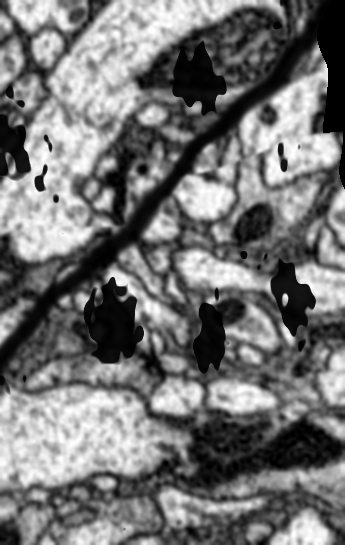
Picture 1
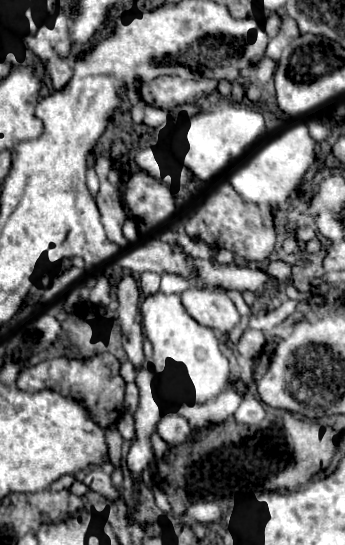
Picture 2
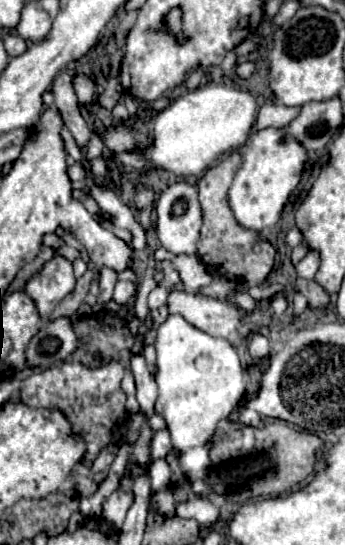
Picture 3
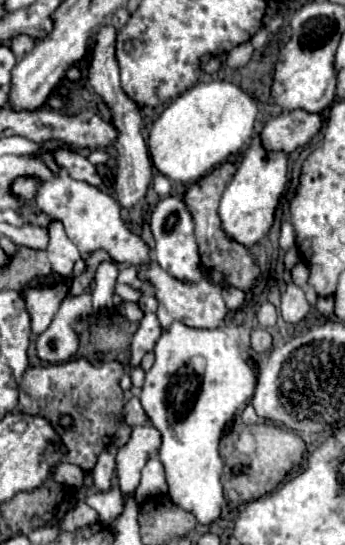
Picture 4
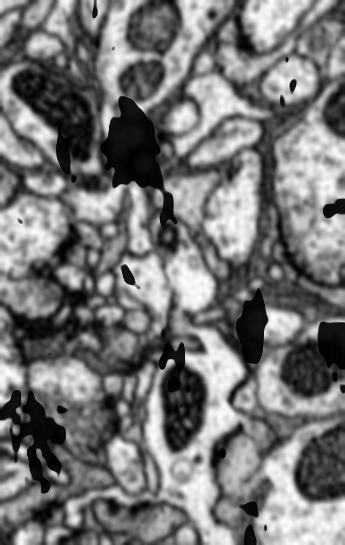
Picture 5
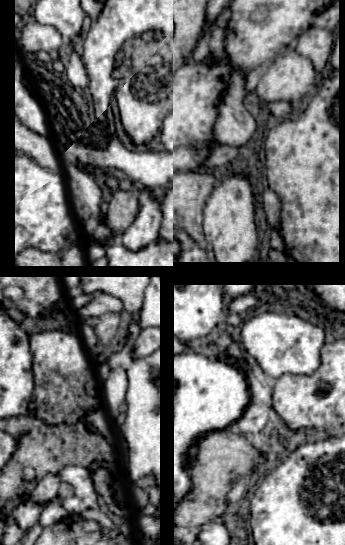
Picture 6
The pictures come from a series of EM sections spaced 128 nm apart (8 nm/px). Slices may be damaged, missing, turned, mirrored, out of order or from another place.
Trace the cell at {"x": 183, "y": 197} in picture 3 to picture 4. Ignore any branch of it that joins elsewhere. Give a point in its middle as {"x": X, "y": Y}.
{"x": 176, "y": 251}

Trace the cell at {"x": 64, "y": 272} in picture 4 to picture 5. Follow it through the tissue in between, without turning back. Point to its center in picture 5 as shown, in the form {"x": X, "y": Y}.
{"x": 18, "y": 239}

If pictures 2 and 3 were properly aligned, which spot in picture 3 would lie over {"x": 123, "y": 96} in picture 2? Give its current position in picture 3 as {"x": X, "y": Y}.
{"x": 117, "y": 86}

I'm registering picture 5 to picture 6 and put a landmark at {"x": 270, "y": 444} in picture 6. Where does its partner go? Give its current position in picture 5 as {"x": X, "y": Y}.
{"x": 263, "y": 425}

